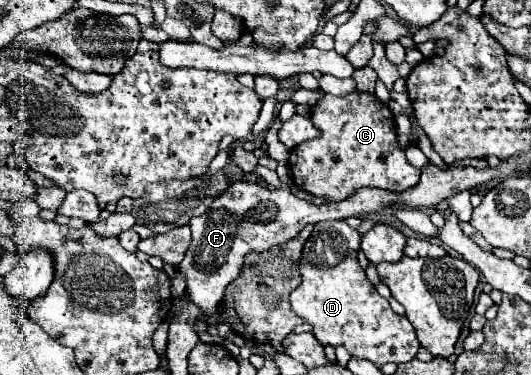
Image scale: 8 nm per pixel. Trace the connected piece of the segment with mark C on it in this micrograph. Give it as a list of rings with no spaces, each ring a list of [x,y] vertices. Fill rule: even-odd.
[[[353,91],[343,97],[333,97],[325,93],[309,117],[321,131],[321,137],[293,147],[287,163],[293,183],[299,189],[333,203],[349,199],[361,187],[401,193],[419,183],[421,171],[409,167],[405,153],[399,149],[395,117],[375,95]]]

